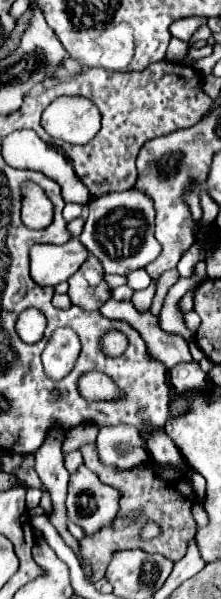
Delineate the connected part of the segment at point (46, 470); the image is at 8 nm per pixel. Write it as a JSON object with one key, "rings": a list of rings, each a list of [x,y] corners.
{"rings":[[[52,428],[48,438],[44,440],[44,444],[34,452],[34,470],[40,476],[40,480],[46,484],[46,488],[50,490],[52,496],[52,504],[54,504],[54,516],[52,516],[52,524],[54,528],[60,532],[62,540],[74,550],[78,562],[80,562],[84,576],[88,582],[92,582],[92,570],[87,566],[82,556],[80,556],[80,544],[78,540],[66,530],[68,518],[66,518],[66,508],[64,508],[64,500],[66,500],[66,484],[68,484],[68,470],[64,468],[64,454],[60,450],[60,444],[64,439],[64,431],[62,428]]]}

